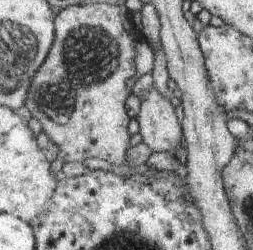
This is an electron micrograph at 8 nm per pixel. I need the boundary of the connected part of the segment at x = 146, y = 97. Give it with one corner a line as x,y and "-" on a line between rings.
147,87
141,98
138,118
143,143
152,152
166,152
177,159
183,139
183,127
174,104
161,96
156,88

